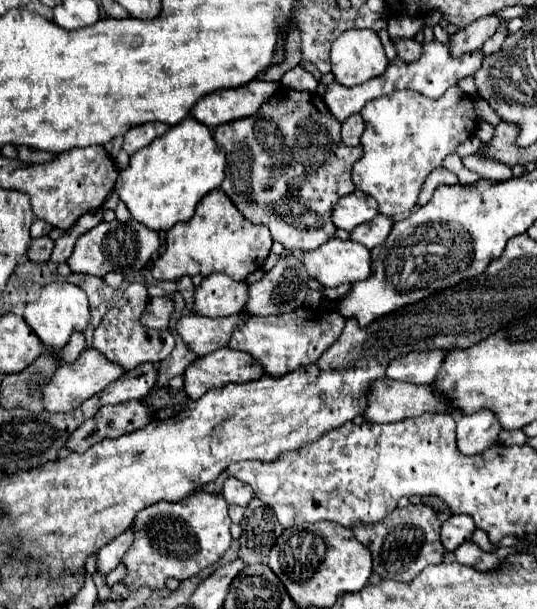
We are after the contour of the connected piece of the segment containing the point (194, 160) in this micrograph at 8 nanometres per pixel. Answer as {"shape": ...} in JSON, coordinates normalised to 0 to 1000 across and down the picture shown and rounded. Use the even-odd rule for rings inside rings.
{"shape":[[[352,190],[244,256],[240,273],[222,282],[214,315],[255,365],[281,378],[318,378],[322,368],[359,358],[367,332],[385,315],[408,309],[415,292],[419,246],[397,233],[393,213],[382,204]]]}

